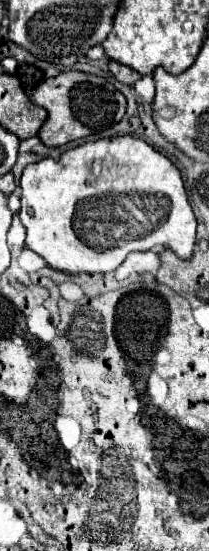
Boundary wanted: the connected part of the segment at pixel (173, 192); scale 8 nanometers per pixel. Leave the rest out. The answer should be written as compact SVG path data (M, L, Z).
M135 136L85 142L59 158L29 164L21 176L21 190L19 218L27 228L27 248L43 256L51 268L71 274L113 272L129 252L149 250L155 238L137 238L137 214L159 214L163 206L175 206L179 222L191 222L193 214L179 170Z

